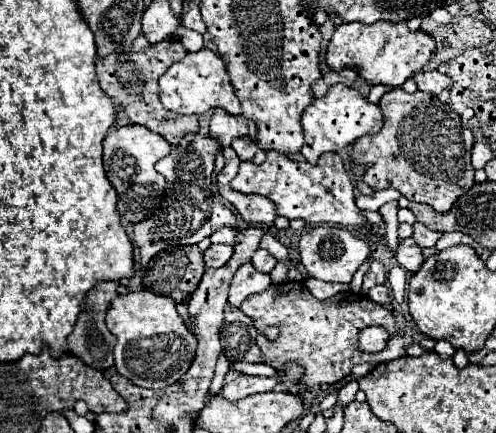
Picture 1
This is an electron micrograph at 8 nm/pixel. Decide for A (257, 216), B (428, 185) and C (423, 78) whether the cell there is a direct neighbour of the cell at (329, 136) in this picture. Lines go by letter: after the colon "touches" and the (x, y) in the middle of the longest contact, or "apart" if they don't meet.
A: apart
B: touches (375, 132)
C: apart

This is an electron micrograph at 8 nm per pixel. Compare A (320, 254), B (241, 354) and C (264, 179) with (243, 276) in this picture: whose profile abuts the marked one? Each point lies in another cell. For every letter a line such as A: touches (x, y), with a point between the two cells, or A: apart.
A: apart
B: touches (232, 305)
C: apart

